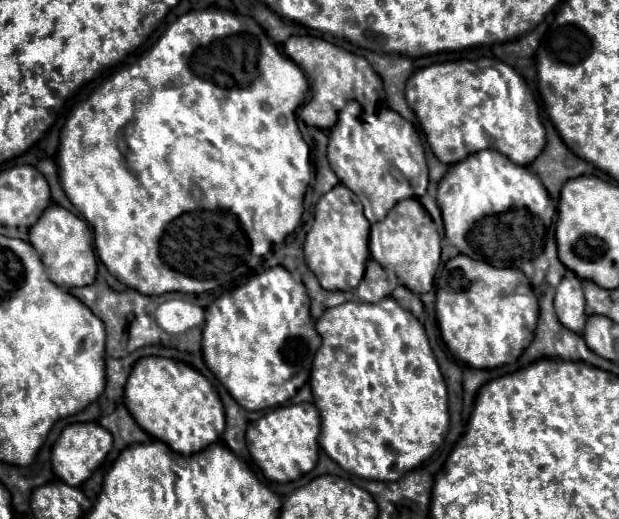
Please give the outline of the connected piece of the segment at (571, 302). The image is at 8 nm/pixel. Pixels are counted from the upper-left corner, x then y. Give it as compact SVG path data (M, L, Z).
M564 276L562 282L556 288L554 296L554 308L558 320L572 332L582 332L586 324L586 312L584 312L584 294L580 286L580 278Z

